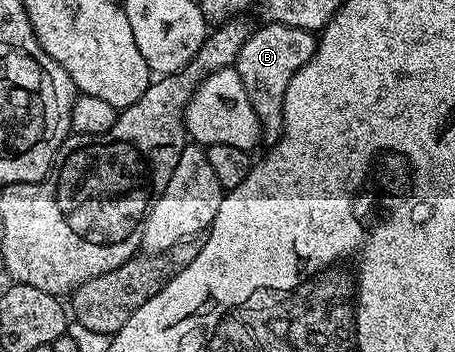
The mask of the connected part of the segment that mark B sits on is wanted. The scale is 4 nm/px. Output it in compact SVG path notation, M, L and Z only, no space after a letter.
M284 24L262 25L248 35L245 46L241 46L239 56L233 65L245 86L245 94L249 94L249 102L259 115L259 123L264 129L278 129L283 123L283 99L285 90L289 90L289 82L309 62L315 53L316 37L304 32L302 28L290 28Z

